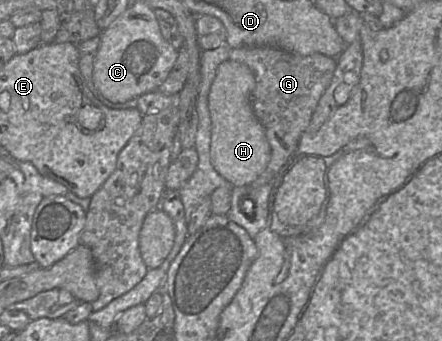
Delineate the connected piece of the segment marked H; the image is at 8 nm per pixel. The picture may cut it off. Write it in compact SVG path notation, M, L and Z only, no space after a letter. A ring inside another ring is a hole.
M229 59L218 66L208 95L210 160L218 174L234 187L254 182L265 171L271 156L264 127L252 108L251 94L255 84L254 74L249 67Z

